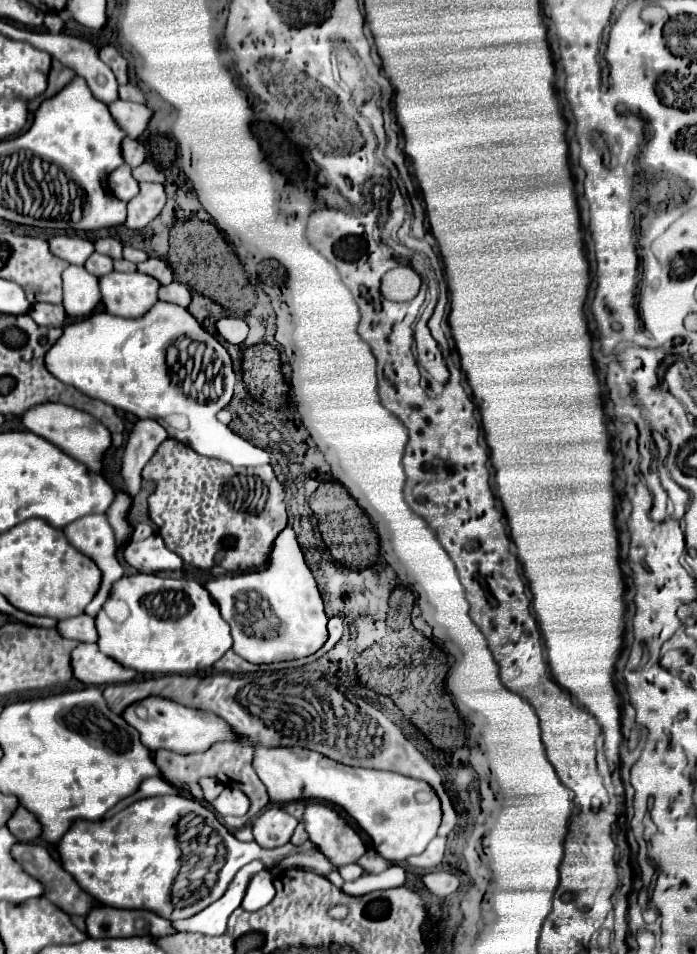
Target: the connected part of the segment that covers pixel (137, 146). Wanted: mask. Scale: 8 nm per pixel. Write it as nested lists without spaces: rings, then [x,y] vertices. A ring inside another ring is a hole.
[[[124,138],[122,144],[120,144],[120,152],[122,152],[122,158],[128,166],[140,166],[146,156],[148,156],[148,150],[146,146],[140,142],[140,140],[132,140],[132,138]]]

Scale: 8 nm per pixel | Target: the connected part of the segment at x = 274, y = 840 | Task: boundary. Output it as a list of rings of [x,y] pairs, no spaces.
[[[276,806],[268,808],[261,815],[254,820],[254,840],[258,845],[272,849],[286,844],[296,828],[296,818]]]

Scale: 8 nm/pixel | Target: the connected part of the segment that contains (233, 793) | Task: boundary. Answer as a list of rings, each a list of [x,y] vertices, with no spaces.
[[[224,788],[224,792],[212,802],[212,806],[222,816],[246,816],[250,810],[250,800],[240,790]]]

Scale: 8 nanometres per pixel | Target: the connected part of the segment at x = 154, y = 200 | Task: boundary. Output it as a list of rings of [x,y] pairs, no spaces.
[[[140,182],[140,192],[128,202],[128,218],[126,226],[132,230],[146,228],[164,208],[166,192],[162,184],[156,182]]]

